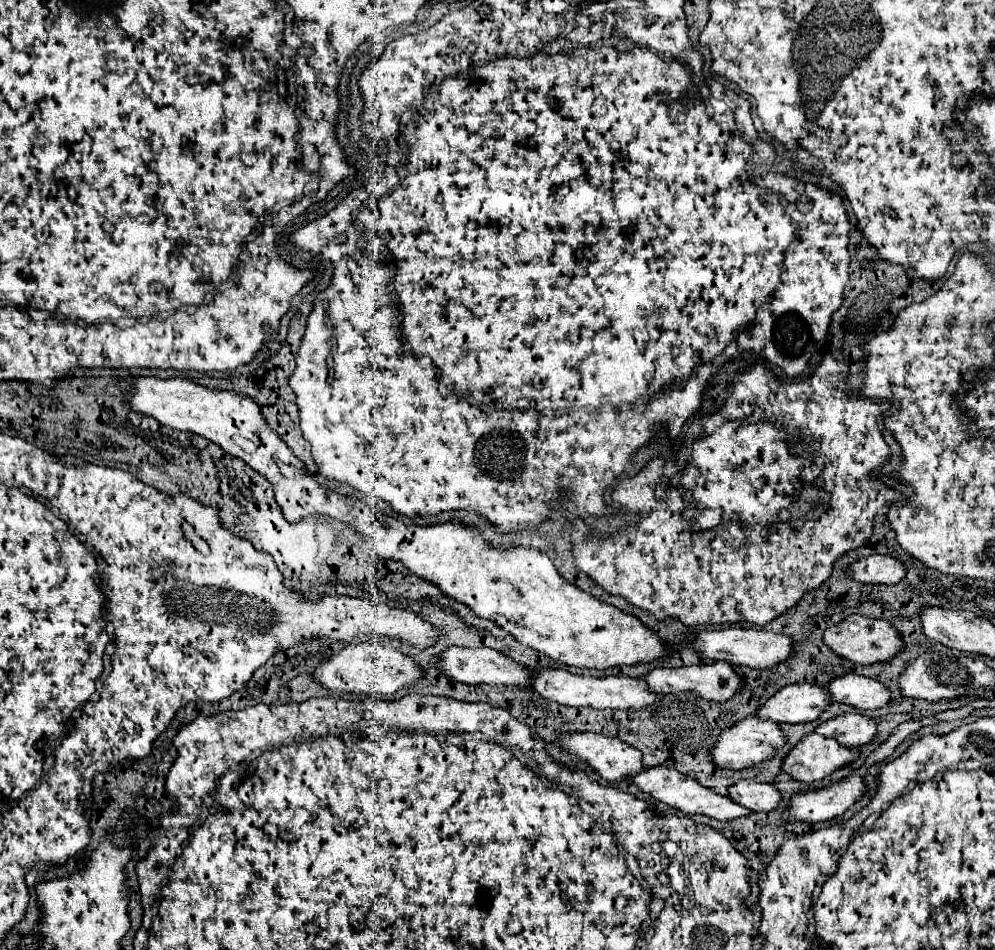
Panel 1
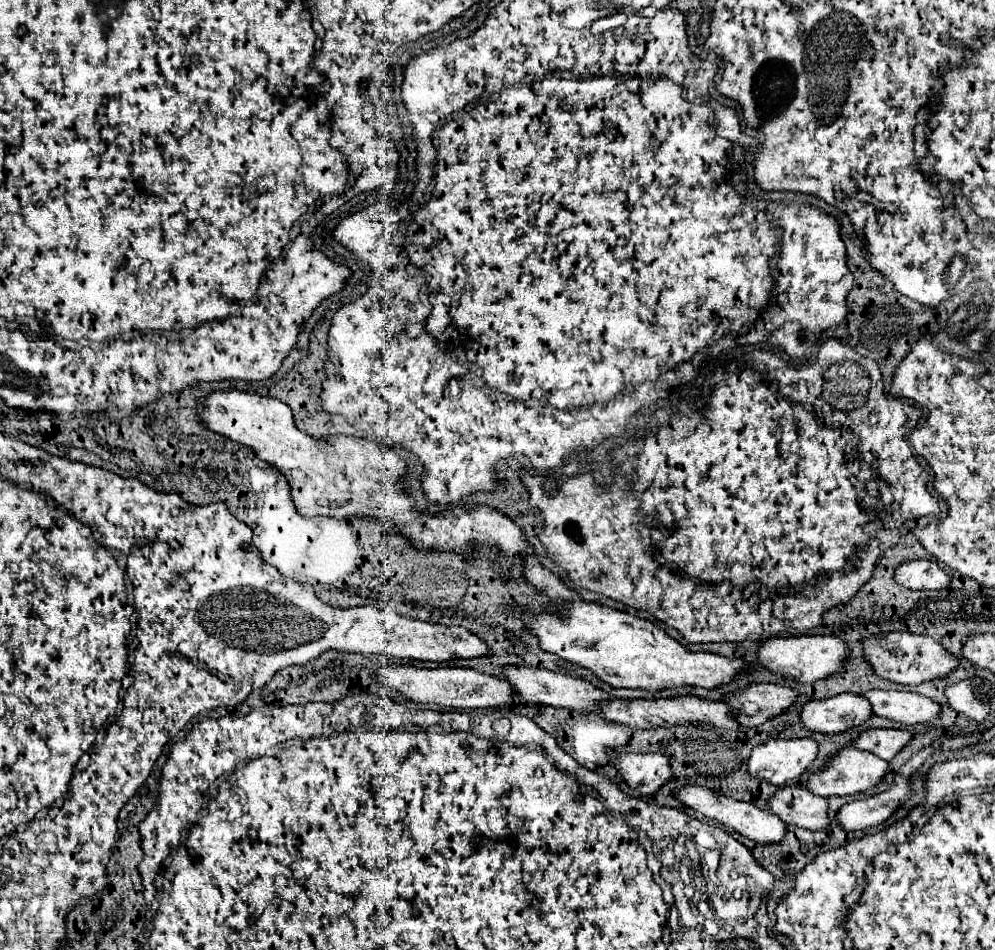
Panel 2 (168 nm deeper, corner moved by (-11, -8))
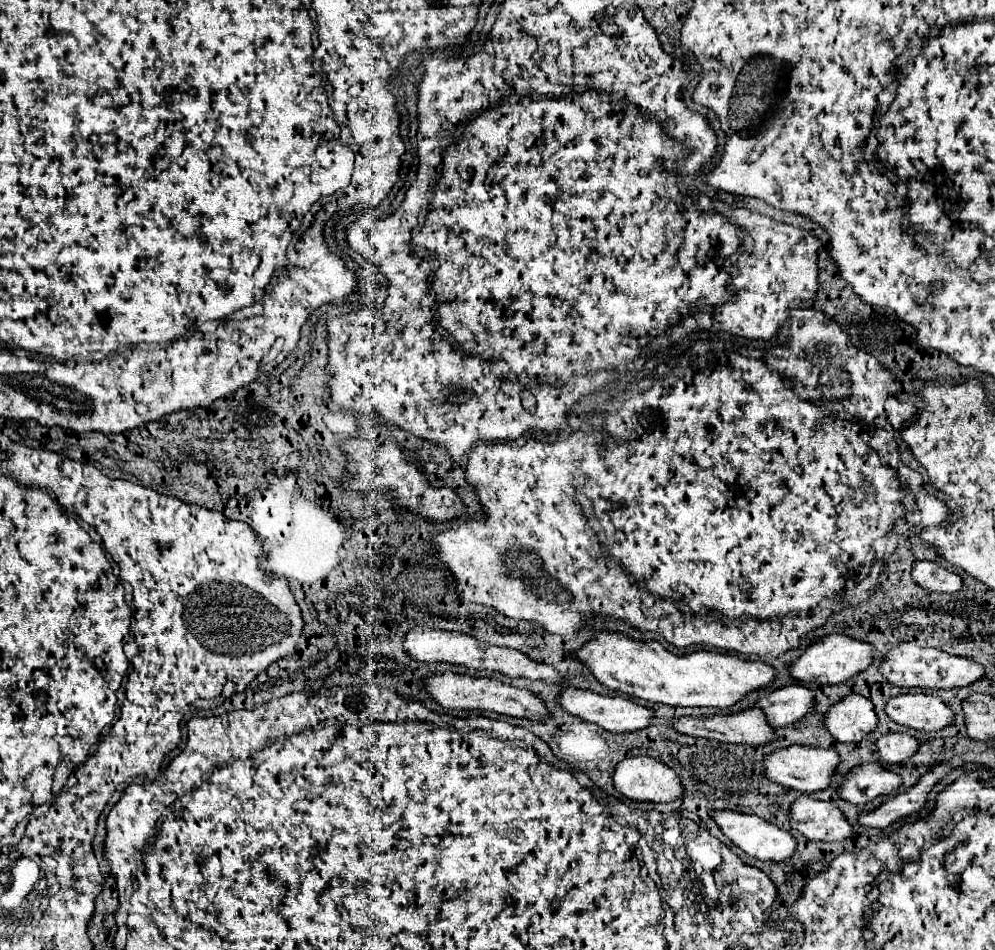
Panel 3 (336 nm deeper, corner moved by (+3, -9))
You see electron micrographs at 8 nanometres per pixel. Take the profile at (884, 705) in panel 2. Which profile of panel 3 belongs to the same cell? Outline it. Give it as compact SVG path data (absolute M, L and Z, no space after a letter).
M899 695L889 699L887 715L905 727L917 731L939 731L953 725L955 713L935 695Z

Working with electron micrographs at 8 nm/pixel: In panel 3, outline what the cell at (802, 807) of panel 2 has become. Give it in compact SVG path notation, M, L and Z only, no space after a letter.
M801 795L791 807L791 829L809 841L843 841L853 835L853 827L835 803L815 801Z

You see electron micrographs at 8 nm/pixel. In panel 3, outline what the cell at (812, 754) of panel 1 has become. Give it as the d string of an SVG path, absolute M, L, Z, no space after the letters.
M863 765L863 767L855 767L845 777L845 783L837 793L841 799L849 803L865 805L879 795L891 795L897 787L901 787L901 783L903 779L885 767L881 767L879 773L877 765Z

